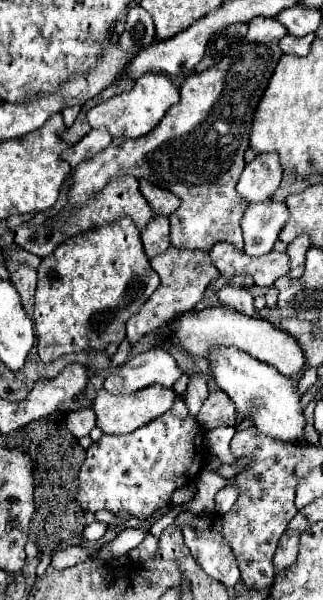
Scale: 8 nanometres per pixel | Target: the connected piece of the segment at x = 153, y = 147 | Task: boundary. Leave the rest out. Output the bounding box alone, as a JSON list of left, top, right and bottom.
[62,19,286,251]

